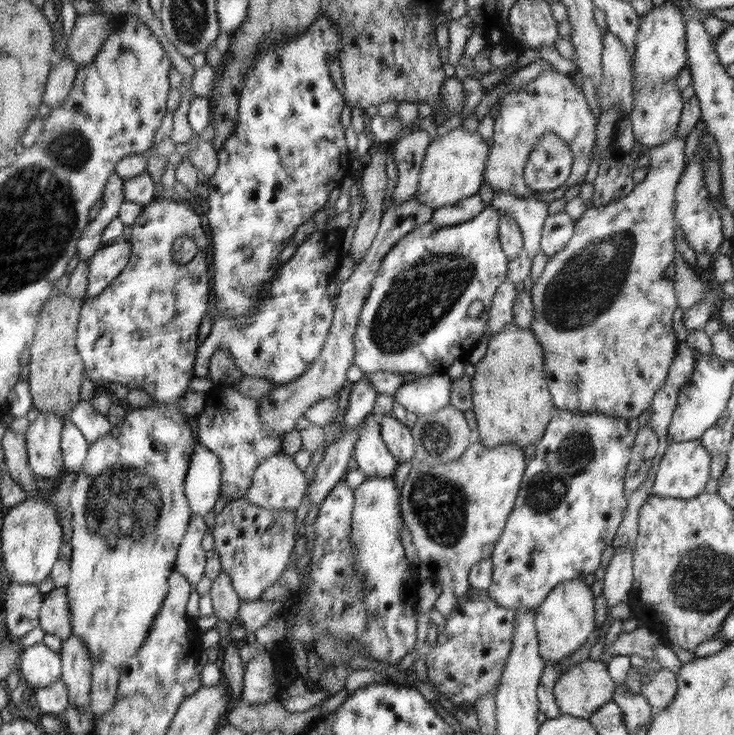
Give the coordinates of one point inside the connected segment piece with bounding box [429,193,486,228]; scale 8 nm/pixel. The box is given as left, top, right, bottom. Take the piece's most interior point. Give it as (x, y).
(464, 210)

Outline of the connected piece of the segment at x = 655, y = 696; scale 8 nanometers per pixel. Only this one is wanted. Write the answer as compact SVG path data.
M664 667L660 672L640 672L641 693L649 700L654 711L666 708L674 699L678 690L677 675Z

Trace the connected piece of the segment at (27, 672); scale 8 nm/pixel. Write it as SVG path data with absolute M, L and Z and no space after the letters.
M43 642L24 648L18 672L20 678L35 689L52 684L61 678L60 652L52 651Z

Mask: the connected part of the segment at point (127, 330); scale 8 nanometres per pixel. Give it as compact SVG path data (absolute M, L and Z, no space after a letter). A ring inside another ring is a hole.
M160 199L152 201L150 204L143 205L140 216L132 225L132 233L130 234L129 243L131 244L131 257L128 265L111 284L111 287L102 292L96 298L88 297L84 304L82 304L82 332L78 332L78 352L82 352L82 360L86 360L86 378L92 380L96 386L108 386L109 382L114 384L121 384L130 388L138 388L144 390L154 403L152 407L130 409L126 414L125 419L118 426L111 428L111 431L106 436L99 438L93 442L88 449L88 458L82 465L82 468L77 472L77 477L73 480L72 488L70 489L69 508L72 511L72 531L73 536L71 540L72 555L70 560L70 578L68 584L65 586L68 589L69 607L72 612L72 627L73 634L77 634L89 650L90 660L99 662L105 660L107 664L114 668L121 669L129 662L131 658L139 650L141 650L143 642L146 642L148 633L153 628L153 622L164 602L164 597L168 594L169 584L168 577L173 569L176 568L177 552L180 550L182 539L185 538L185 532L189 530L190 519L193 518L193 513L190 512L189 501L186 500L185 495L185 479L188 478L188 464L190 462L190 455L194 450L194 446L199 443L197 436L192 432L192 428L186 424L184 413L180 411L178 402L185 396L188 390L188 382L194 378L196 372L194 364L194 356L196 354L196 342L198 342L198 328L202 324L202 318L208 312L210 306L210 278L212 278L212 270L210 270L210 262L208 262L208 254L210 252L210 239L206 236L206 232L202 230L202 223L200 216L192 210L192 206L186 206L186 201L172 202L171 199ZM180 236L189 236L192 240L198 243L198 254L189 264L177 264L174 258L173 247L176 240Z

